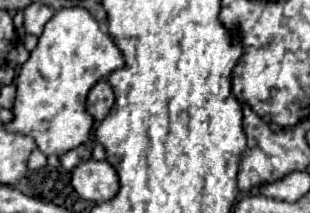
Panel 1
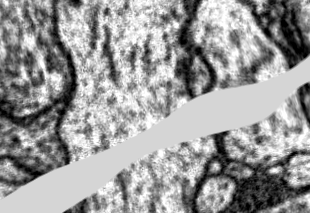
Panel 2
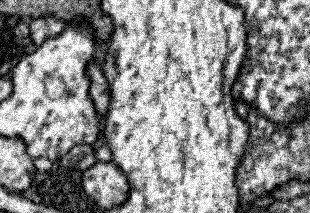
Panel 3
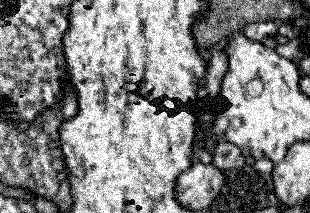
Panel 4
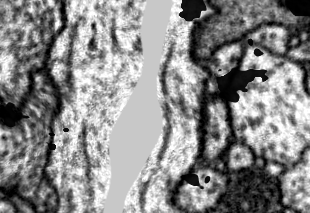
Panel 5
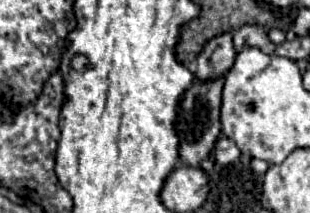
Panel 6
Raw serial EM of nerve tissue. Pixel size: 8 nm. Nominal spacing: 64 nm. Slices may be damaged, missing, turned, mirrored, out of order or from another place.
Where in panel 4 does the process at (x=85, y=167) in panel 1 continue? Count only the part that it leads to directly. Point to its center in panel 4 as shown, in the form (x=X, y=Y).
(x=197, y=189)

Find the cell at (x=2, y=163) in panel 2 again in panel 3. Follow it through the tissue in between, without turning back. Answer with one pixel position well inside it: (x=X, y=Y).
(x=291, y=189)

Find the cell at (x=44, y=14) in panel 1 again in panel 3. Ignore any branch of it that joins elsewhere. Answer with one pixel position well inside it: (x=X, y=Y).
(x=47, y=26)

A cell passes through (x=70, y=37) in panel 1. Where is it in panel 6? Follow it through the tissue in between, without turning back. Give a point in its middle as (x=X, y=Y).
(x=265, y=109)

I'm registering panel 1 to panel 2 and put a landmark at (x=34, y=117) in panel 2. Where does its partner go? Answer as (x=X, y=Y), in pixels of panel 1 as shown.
(x=271, y=125)

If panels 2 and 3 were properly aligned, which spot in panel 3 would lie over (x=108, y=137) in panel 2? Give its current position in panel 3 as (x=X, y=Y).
(x=197, y=144)

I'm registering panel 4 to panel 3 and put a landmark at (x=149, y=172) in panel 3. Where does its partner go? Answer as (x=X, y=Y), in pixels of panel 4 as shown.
(x=160, y=172)

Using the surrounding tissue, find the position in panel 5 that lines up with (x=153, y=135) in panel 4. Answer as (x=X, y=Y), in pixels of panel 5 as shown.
(x=173, y=139)

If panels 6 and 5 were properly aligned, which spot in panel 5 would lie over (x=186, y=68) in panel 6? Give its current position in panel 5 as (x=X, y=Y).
(x=193, y=70)

